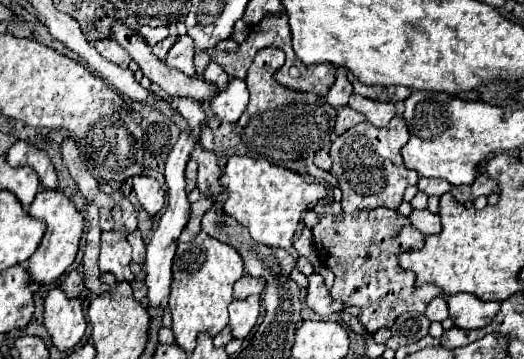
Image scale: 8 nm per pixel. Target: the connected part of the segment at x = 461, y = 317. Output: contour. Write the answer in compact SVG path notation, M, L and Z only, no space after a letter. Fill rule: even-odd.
M453 294L447 298L449 304L449 318L455 322L457 328L473 330L483 328L489 324L495 314L499 312L499 302L481 302L477 296L469 294Z

